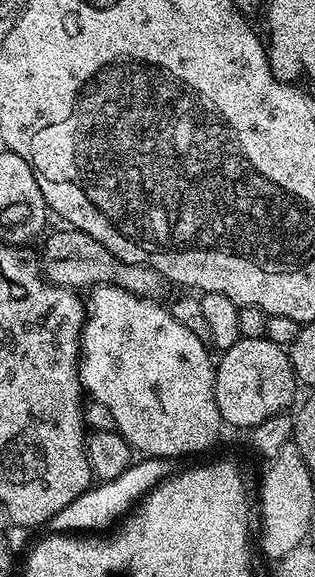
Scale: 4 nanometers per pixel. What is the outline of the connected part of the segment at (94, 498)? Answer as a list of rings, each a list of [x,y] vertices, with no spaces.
[[[143,457],[132,462],[121,476],[113,481],[92,486],[76,500],[71,501],[57,516],[51,519],[50,530],[55,533],[97,533],[99,529],[114,526],[134,505],[164,479],[178,472],[176,459]]]

